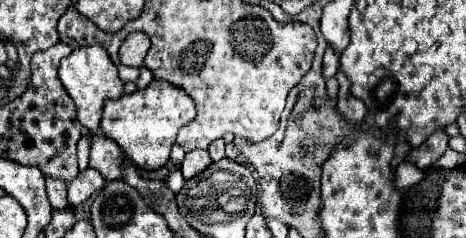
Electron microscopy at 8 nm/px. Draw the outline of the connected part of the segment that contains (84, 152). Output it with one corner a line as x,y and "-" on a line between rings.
85,133
79,139
79,169
87,169
87,161
89,161
89,141
91,141
93,133

